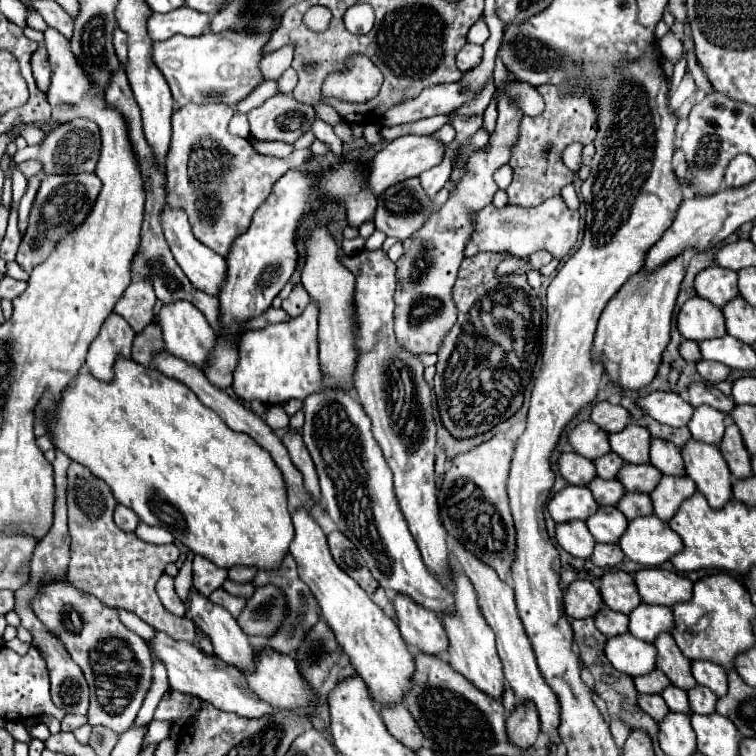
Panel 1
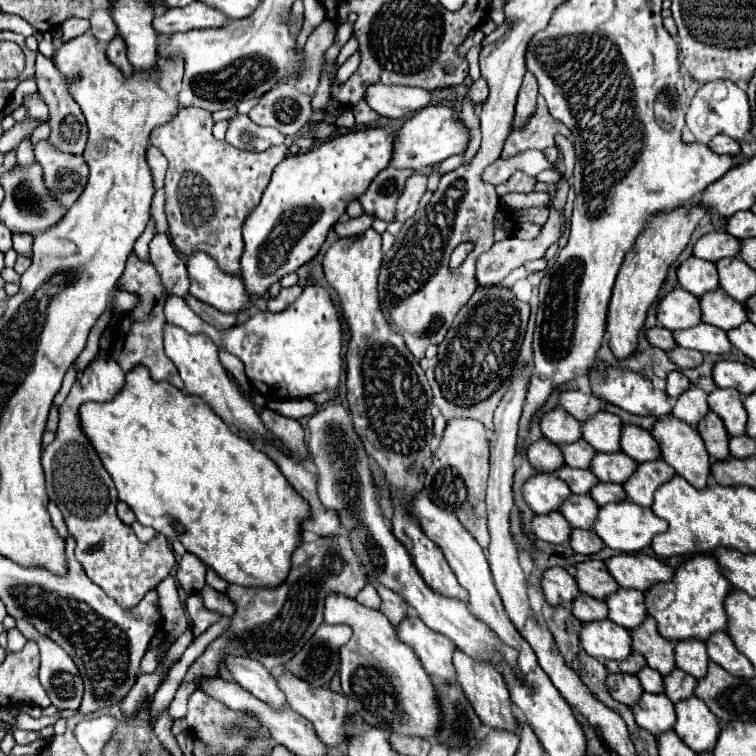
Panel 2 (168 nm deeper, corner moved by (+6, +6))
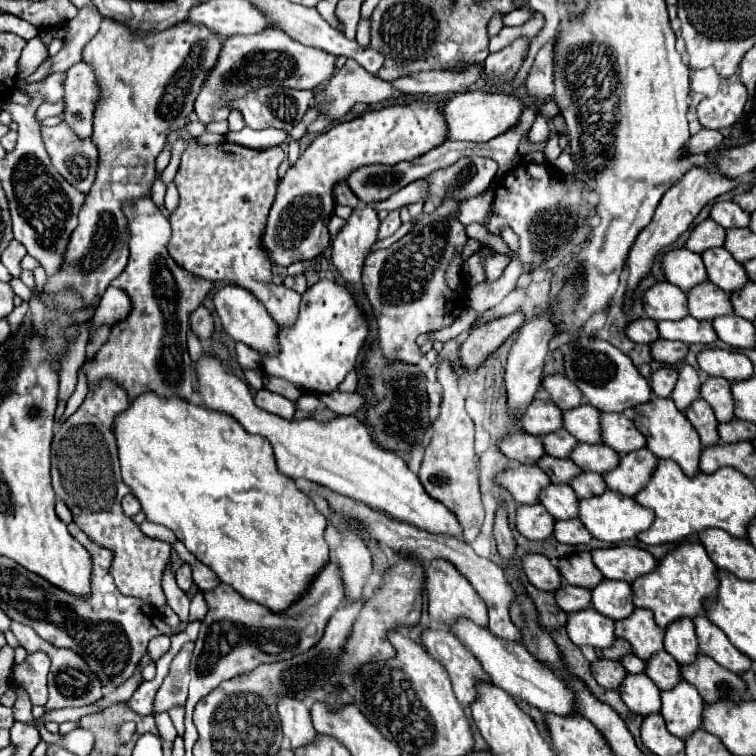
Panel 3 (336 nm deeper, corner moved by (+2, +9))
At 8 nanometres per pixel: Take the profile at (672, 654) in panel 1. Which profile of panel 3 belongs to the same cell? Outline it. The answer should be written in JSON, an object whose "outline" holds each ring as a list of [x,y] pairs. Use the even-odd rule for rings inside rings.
{"outline":[[[634,609],[630,617],[616,621],[616,637],[626,639],[632,645],[634,655],[646,659],[664,649],[664,629],[654,623],[650,609]]]}

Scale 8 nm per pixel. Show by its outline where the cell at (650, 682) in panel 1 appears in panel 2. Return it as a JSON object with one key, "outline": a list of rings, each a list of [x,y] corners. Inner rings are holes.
{"outline":[[[632,654],[630,656],[630,660],[622,660],[622,662],[618,662],[618,666],[620,666],[620,672],[622,674],[638,674],[642,668],[646,668],[648,664],[646,664],[646,660],[644,660],[644,656],[642,654]]]}

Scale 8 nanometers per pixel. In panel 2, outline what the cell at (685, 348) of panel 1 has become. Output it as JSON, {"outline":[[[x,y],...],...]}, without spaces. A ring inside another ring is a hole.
{"outline":[[[652,328],[646,332],[646,338],[652,346],[662,348],[664,352],[670,352],[676,346],[676,340],[668,328]]]}

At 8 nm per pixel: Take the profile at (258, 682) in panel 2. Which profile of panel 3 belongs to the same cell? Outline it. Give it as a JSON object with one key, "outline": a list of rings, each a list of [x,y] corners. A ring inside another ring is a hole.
{"outline":[[[282,697],[278,701],[278,713],[282,719],[282,731],[290,739],[294,751],[304,749],[306,745],[316,741],[318,733],[312,727],[310,709],[306,707],[306,703],[292,697]]]}

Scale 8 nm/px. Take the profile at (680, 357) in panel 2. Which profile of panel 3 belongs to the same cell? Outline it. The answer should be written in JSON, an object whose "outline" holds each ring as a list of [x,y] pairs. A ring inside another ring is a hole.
{"outline":[[[656,339],[652,345],[650,345],[650,355],[654,361],[660,361],[660,363],[678,363],[684,359],[688,351],[688,345],[682,343],[682,341],[666,341],[666,339]]]}

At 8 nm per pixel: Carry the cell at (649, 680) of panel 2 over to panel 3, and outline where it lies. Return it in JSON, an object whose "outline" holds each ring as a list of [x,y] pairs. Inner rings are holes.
{"outline":[[[624,655],[620,659],[620,663],[628,673],[644,673],[644,667],[646,667],[644,661],[640,657],[636,657],[636,655]]]}

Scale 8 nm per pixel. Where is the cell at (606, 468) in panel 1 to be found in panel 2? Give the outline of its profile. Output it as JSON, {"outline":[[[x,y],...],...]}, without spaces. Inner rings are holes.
{"outline":[[[578,440],[574,444],[562,444],[560,450],[566,458],[566,464],[572,468],[590,468],[590,462],[596,454],[596,450],[586,440]]]}

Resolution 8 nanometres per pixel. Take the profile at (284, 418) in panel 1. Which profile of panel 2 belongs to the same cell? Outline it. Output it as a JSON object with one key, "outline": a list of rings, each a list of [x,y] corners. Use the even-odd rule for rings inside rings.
{"outline":[[[292,398],[292,400],[272,400],[266,404],[266,408],[282,414],[282,416],[288,416],[288,418],[306,418],[310,414],[314,414],[316,406],[314,402],[306,400],[306,398]]]}

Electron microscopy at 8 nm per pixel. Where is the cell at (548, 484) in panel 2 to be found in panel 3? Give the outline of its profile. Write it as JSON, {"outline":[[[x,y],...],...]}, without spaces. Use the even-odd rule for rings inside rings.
{"outline":[[[518,465],[506,469],[494,477],[494,483],[506,489],[516,503],[534,505],[538,503],[538,493],[550,485],[550,479],[536,465]]]}

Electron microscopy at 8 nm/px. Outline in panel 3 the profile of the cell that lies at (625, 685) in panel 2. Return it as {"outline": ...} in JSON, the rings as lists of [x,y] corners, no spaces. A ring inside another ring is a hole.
{"outline":[[[604,657],[590,663],[590,669],[592,669],[592,675],[598,681],[598,685],[602,685],[606,689],[618,689],[618,685],[622,683],[622,677],[626,675],[626,671],[622,671],[620,661],[610,661]]]}

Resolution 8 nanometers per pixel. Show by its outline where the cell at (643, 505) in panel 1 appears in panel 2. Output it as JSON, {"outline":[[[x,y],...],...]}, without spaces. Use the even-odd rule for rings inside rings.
{"outline":[[[600,482],[598,488],[594,488],[594,492],[590,492],[590,496],[598,502],[598,504],[610,504],[610,502],[620,502],[620,500],[626,500],[626,492],[620,484],[604,484]]]}

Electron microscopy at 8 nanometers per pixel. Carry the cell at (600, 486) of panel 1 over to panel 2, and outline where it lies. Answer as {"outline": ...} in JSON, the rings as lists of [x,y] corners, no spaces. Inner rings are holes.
{"outline":[[[562,466],[558,476],[570,486],[570,490],[574,494],[590,494],[590,490],[600,482],[594,472],[590,470],[578,470],[578,468],[570,468],[570,466]]]}

